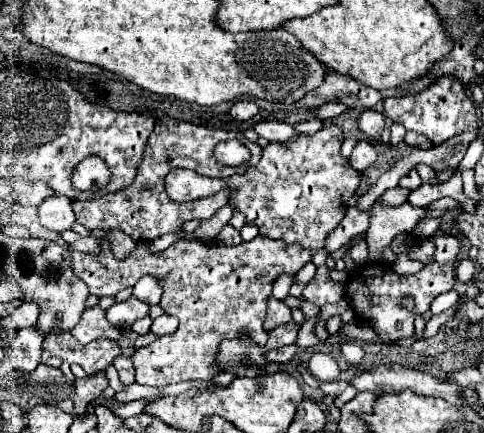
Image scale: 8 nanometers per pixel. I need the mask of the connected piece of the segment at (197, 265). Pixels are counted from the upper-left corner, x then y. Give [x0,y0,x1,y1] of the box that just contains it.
[71,236,311,386]

